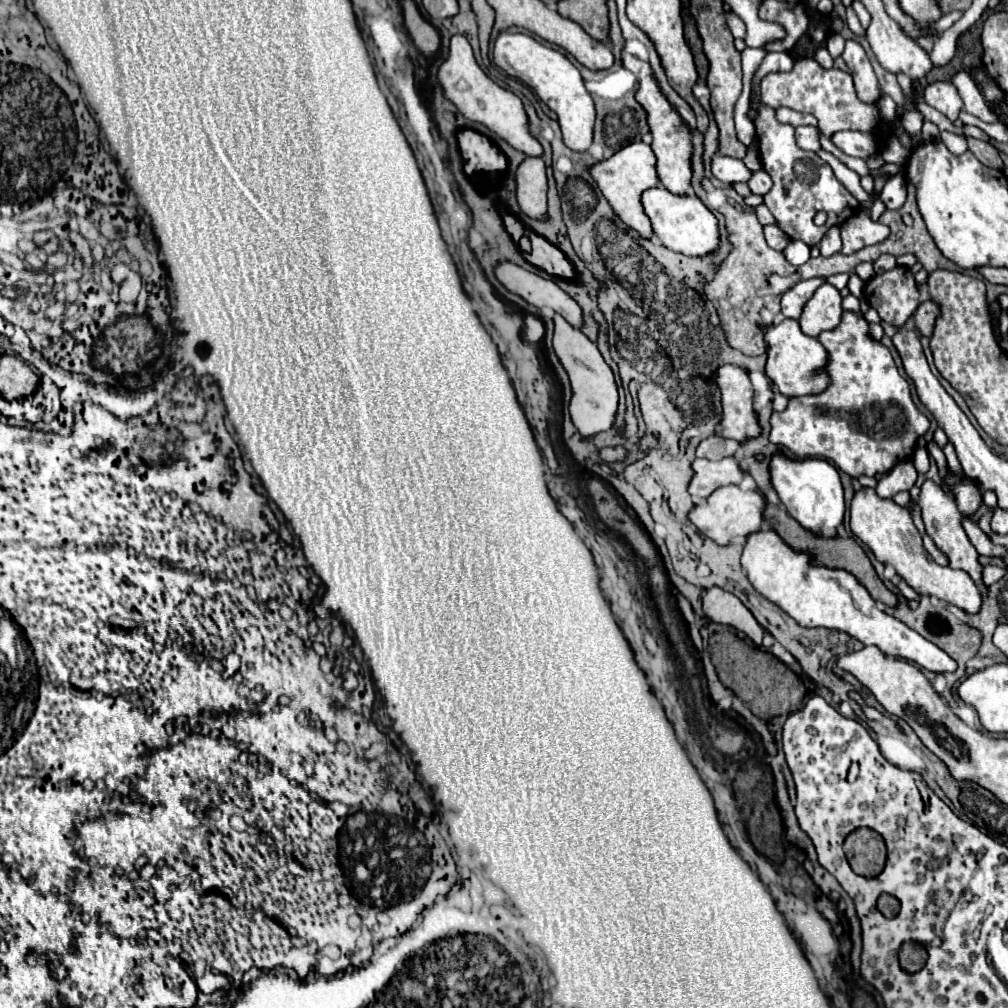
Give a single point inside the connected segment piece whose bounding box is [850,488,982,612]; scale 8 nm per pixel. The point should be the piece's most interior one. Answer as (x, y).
(887, 528)

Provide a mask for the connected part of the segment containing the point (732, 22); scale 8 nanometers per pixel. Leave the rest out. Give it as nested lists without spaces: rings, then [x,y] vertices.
[[[728,12],[726,16],[728,16],[728,28],[732,30],[734,38],[744,38],[744,36],[746,36],[746,28],[744,28],[744,22],[742,22],[742,20],[740,20],[736,14],[732,14],[732,12]]]

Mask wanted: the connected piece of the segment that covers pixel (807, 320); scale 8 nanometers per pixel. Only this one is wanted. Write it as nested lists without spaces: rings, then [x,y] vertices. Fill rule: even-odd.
[[[822,284],[806,302],[800,316],[800,328],[808,336],[818,336],[824,330],[836,328],[842,316],[842,296],[832,284]]]

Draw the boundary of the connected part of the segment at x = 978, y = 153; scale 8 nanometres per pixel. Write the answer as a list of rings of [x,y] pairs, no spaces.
[[[968,138],[968,148],[974,152],[974,156],[984,164],[984,166],[990,166],[990,168],[1000,168],[1002,170],[1002,160],[996,152],[996,148],[988,142],[982,142],[982,140],[976,140],[976,138]]]

